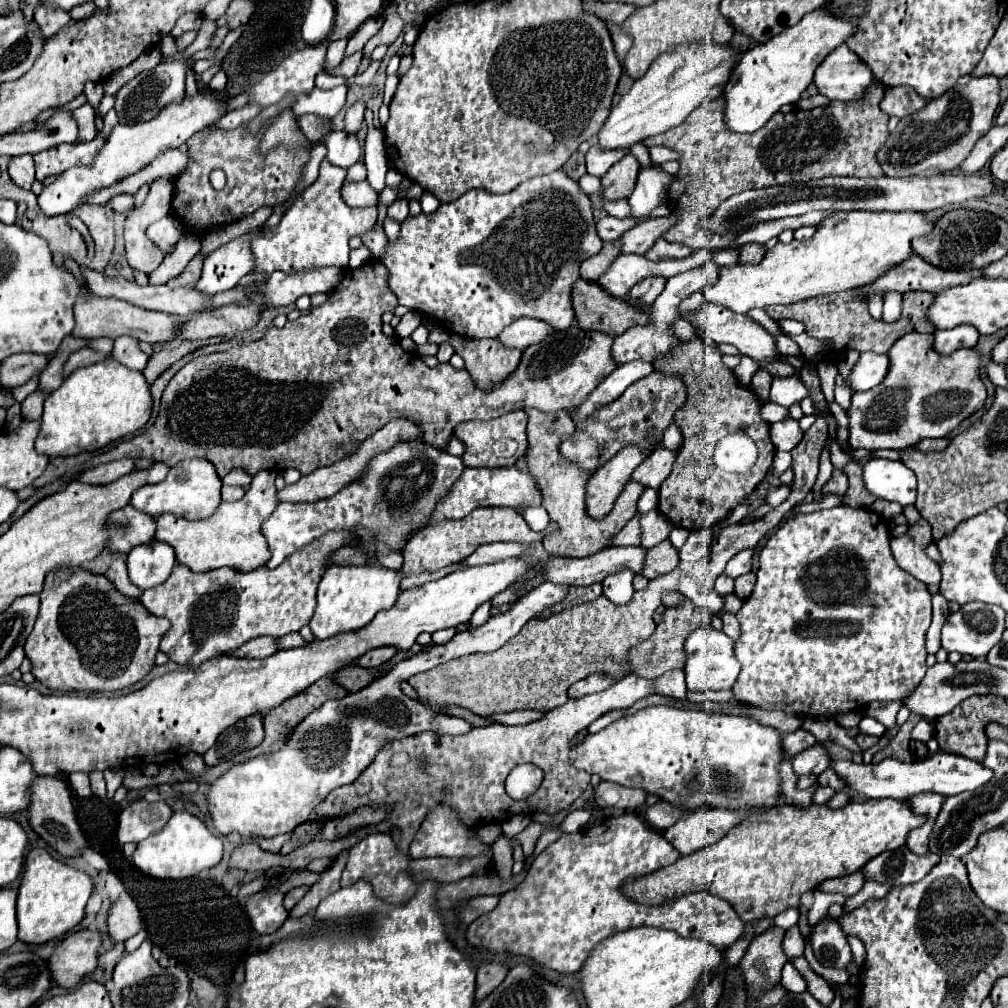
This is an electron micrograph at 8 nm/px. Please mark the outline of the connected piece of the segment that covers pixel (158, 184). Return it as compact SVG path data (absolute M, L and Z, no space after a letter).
M165 176L165 178L155 180L155 182L151 184L151 190L149 190L149 196L145 198L145 202L143 202L139 208L133 208L131 214L129 214L127 220L125 220L127 262L129 262L135 270L139 270L139 272L143 272L143 274L151 274L151 272L163 262L163 258L165 258L165 254L159 250L159 246L155 246L155 244L147 238L145 230L147 230L149 224L153 224L153 222L157 222L157 220L169 216L171 196L173 196L173 176Z

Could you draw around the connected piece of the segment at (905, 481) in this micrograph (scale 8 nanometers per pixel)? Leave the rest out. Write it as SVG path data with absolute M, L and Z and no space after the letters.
M869 460L863 464L863 486L877 498L897 502L901 506L913 504L915 474L901 460Z

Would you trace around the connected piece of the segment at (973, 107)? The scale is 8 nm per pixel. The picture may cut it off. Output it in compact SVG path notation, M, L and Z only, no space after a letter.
M993 74L973 78L965 86L957 84L951 90L945 90L939 98L929 100L923 110L901 118L875 158L887 176L915 176L929 168L951 172L969 156L975 142L989 132L997 110L999 78Z

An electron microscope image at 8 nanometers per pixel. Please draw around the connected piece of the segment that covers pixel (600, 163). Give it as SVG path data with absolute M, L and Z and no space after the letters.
M591 146L587 152L587 172L601 178L625 154L627 150L599 150L599 146Z

